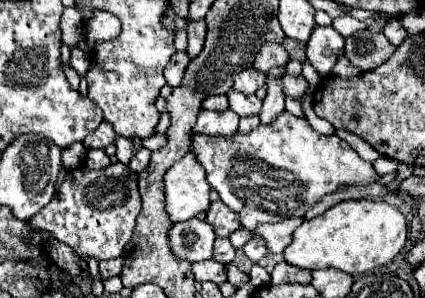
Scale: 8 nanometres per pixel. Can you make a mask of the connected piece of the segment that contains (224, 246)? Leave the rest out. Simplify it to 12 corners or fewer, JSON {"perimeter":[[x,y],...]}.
{"perimeter":[[215,238],[213,260],[227,264],[235,258],[229,238]]}

